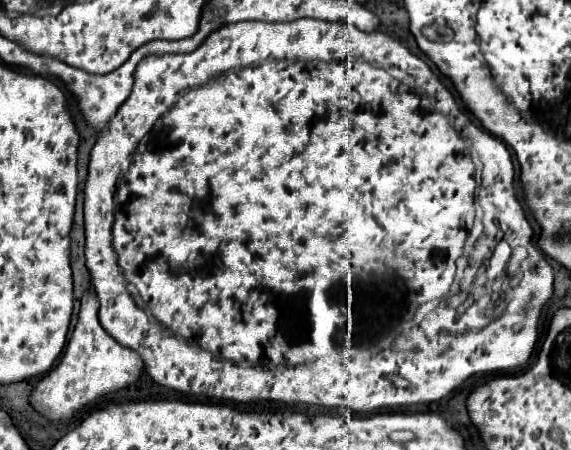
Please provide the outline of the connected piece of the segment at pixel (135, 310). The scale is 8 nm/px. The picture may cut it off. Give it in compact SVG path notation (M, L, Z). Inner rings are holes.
M299 18L299 20L293 20L293 22L237 22L237 24L225 24L225 26L221 26L221 28L219 28L219 30L215 30L215 32L211 32L211 34L209 34L209 36L207 36L207 38L205 38L205 40L203 40L203 44L201 44L201 46L199 46L199 48L197 48L197 50L193 50L193 52L187 52L187 54L163 54L163 56L159 56L159 54L149 54L149 56L145 56L145 58L143 58L143 60L141 60L141 62L139 62L139 66L137 66L137 70L135 70L135 84L133 84L133 92L131 92L131 94L129 94L129 98L127 98L127 100L125 100L125 102L123 102L123 104L121 104L121 106L119 106L119 108L117 108L117 112L115 112L115 116L113 116L113 118L111 118L111 120L109 120L109 122L107 122L107 126L105 126L105 128L107 128L107 130L105 130L105 132L101 132L101 136L99 136L99 140L97 140L97 142L95 142L95 146L93 146L93 150L91 150L91 158L89 158L89 176L87 176L87 184L85 184L85 264L87 264L87 268L89 268L89 272L91 272L91 286L93 286L93 290L95 290L95 294L97 294L97 298L99 298L99 322L101 322L101 326L103 326L103 328L105 328L105 330L107 330L107 332L109 332L109 334L111 334L111 336L113 336L113 338L115 338L115 340L117 340L117 342L119 342L119 344L121 344L121 346L127 346L127 348L131 348L131 350L135 350L135 352L137 352L137 354L139 354L139 356L141 356L141 360L143 360L143 364L145 364L145 372L147 372L147 374L149 374L149 376L151 376L151 380L153 380L153 382L157 382L157 384L161 384L161 386L165 386L165 388L173 388L173 390L179 390L179 392L185 392L185 394L195 394L195 396L207 396L207 398L217 398L217 400L229 400L229 402L237 402L237 404L259 404L259 402L275 402L275 404L283 404L283 406L297 406L297 404L307 404L307 406L315 406L315 405L316 405L316 406L322 406L322 407L325 407L325 408L328 408L328 409L332 409L332 408L347 408L347 409L350 409L350 410L352 410L352 411L354 411L354 412L355 412L355 413L373 413L373 412L376 412L376 411L378 411L378 410L379 410L379 409L383 409L383 408L393 408L393 406L409 406L409 404L427 404L427 402L437 402L437 400L441 400L441 398L445 398L445 396L447 396L447 394L449 394L449 392L453 392L453 390L455 390L455 388L457 388L457 387L458 387L458 386L459 386L459 384L463 384L463 382L465 382L465 380L467 380L467 378L471 378L471 376L473 376L473 375L476 375L476 374L483 374L483 373L495 373L495 372L497 372L497 370L515 370L515 369L516 369L516 370L520 370L520 369L523 369L523 368L525 368L525 367L526 367L526 366L527 366L527 363L528 363L528 361L529 361L529 359L530 359L530 356L531 356L531 352L533 352L533 346L535 346L535 342L537 342L537 336L539 336L539 316L541 316L541 310L543 310L543 306L545 306L545 304L547 304L547 302L549 302L549 300L551 300L551 296L553 296L553 282L555 282L555 272L553 272L553 268L551 268L551 264L549 264L549 262L547 262L547 258L545 258L545 254L543 254L543 252L541 252L541 248L539 248L539 246L537 246L537 242L535 242L535 238L533 238L533 228L531 228L531 224L529 224L529 220L527 220L527 216L525 216L525 212L523 212L523 206L521 206L521 202L519 202L519 196L517 196L517 188L515 188L515 168L513 168L513 162L511 162L511 154L509 154L509 150L507 150L507 146L505 146L505 144L503 144L503 142L501 142L501 140L499 140L499 138L495 138L495 136L493 136L493 134L489 134L489 132L485 132L485 130L481 130L481 128L479 128L479 126L477 126L477 124L475 124L475 120L472 120L472 119L471 119L471 117L470 117L470 115L469 115L469 114L468 114L468 112L467 112L467 111L466 111L466 110L461 110L461 106L459 106L459 104L457 104L457 100L455 100L455 98L453 98L453 94L451 94L451 92L449 92L449 90L447 90L447 88L445 88L445 86L443 86L443 82L441 82L441 80L440 80L440 78L439 78L439 76L437 76L437 75L436 75L436 74L434 74L434 73L433 73L433 72L432 72L432 70L431 70L431 69L430 69L430 67L429 67L429 66L427 66L427 64L425 64L425 62L423 62L423 60L421 60L421 58L419 58L419 56L415 56L415 54L411 54L411 52L409 52L409 50L407 50L407 48L405 48L405 46L403 46L403 44L401 44L401 42L399 42L399 40L397 40L397 38L393 38L393 36L389 36L389 34L387 34L387 32L363 32L363 30L359 30L359 28L357 28L357 26L353 26L353 24L349 24L349 22L325 22L325 20L315 20L315 18ZM157 118L159 118L159 119L158 119L158 120L160 120L160 119L161 119L161 124L163 124L163 126L155 126L155 128L153 128L153 130L151 130L151 128L152 128L152 127L153 127L153 126L154 126L154 124L155 124L155 122L157 122L157 121L158 121L158 120L157 120ZM125 169L127 169L127 174L125 174L125 176L123 176L123 180L121 180L121 184L119 184L119 190L117 190L117 210L115 210L115 184L117 184L117 180L119 180L119 178L120 178L120 174L121 174L121 172L123 172L123 171L124 171L124 170L125 170ZM480 234L481 234L481 238L479 238L479 240L477 240L477 252L475 252L475 256L473 256L473 258L475 258L475 264L473 264L473 272L471 272L471 276L475 276L475 274L477 274L477 275L476 275L476 276L475 276L475 278L474 278L474 280L473 280L473 281L471 281L471 282L467 282L467 284L471 284L471 286L470 286L470 288L464 288L464 289L465 289L465 293L466 293L466 295L467 295L467 296L468 296L468 297L472 297L472 298L473 298L473 303L472 303L472 305L471 305L471 306L470 306L470 307L468 307L468 308L467 308L467 309L466 309L466 310L465 310L465 311L464 311L464 312L463 312L463 313L462 313L462 314L459 314L459 313L458 313L458 311L455 311L455 310L453 310L453 311L450 311L450 310L452 310L452 309L450 309L450 306L449 306L449 304L447 304L447 303L448 303L448 302L446 302L446 300L442 300L442 301L441 301L441 303L440 303L440 305L439 305L439 306L438 306L438 307L437 307L437 309L436 309L436 310L435 310L435 311L433 311L433 313L430 313L430 314L429 314L429 315L428 315L428 316L427 316L427 317L426 317L426 318L425 318L425 319L424 319L424 320L423 320L423 321L422 321L422 322L421 322L421 323L420 323L420 324L419 324L419 326L416 326L416 327L413 327L413 328L411 328L411 329L409 329L409 330L407 330L407 331L406 331L406 329L402 329L402 327L401 327L401 325L402 325L402 324L403 324L403 322L407 322L407 320L411 320L411 318L413 318L413 316L415 316L415 312L417 312L417 308L419 308L419 306L421 306L421 304L425 304L425 302L429 302L429 300L441 300L441 298L445 298L445 296L447 296L447 294L449 294L449 290L451 290L451 293L453 293L453 294L458 294L458 293L459 293L459 292L460 292L460 282L461 282L461 281L462 281L462 279L463 279L463 277L464 277L464 270L465 270L465 269L466 269L466 267L468 267L468 266L469 266L469 259L470 259L470 257L471 257L471 255L472 255L472 253L473 253L473 251L474 251L474 244L475 244L475 242L476 242L476 238L477 238L477 237L478 237L478 236L479 236L479 235L480 235ZM497 240L507 240L507 242L509 242L509 244L510 244L510 246L511 246L511 248L512 248L512 250L514 250L514 248L516 248L516 247L518 247L518 272L517 272L517 273L516 273L516 274L514 274L514 276L511 276L511 278L510 278L510 276L508 276L508 275L507 275L507 274L505 274L505 275L504 275L504 276L503 276L503 277L501 277L501 278L499 278L499 279L496 279L496 280L489 280L489 279L487 279L487 277L486 277L486 275L485 275L485 270L481 270L481 271L479 271L479 273L477 273L477 270L479 270L479 268L485 268L485 266L487 266L487 260L489 260L489 256L491 256L491 252L493 252L493 248L495 248L495 246L497 246ZM115 252L117 252L117 256L119 256L119 266L133 266L133 274L139 274L139 276L141 276L141 280L143 280L143 282L145 282L145 284L143 284L143 288L141 288L141 292L143 292L143 294L139 294L139 290L137 290L137 288L135 288L135 284L131 284L131 283L128 283L128 282L125 282L125 278L123 278L123 272L122 272L122 270L121 270L121 268L120 268L120 267L119 267L119 266L117 266L117 256L115 256ZM496 288L502 288L502 289L501 289L501 295L500 295L500 297L499 297L499 299L498 299L498 300L497 300L497 301L496 301L496 302L495 302L495 303L494 303L494 304L488 304L488 299L489 299L489 298L490 298L490 297L489 297L489 295L487 295L487 296L486 296L486 295L484 295L484 294L483 294L483 292L481 292L481 291L492 291L492 290L493 290L493 289L496 289ZM259 302L261 302L261 314L259 314L259 312L255 312L255 308L257 308L257 304L259 304ZM327 328L335 328L335 336L359 336L359 340L355 340L355 344L365 344L365 340L363 340L363 336L367 336L367 346L371 346L371 344L375 344L375 348L379 348L379 344L383 344L383 342L387 342L387 344L389 344L389 342L391 342L391 348L383 348L383 352L361 352L361 354L359 354L359 356L351 356L351 360L335 360L335 364L327 364Z

